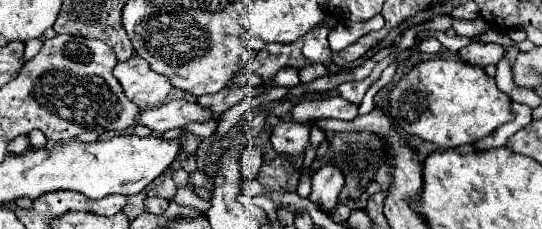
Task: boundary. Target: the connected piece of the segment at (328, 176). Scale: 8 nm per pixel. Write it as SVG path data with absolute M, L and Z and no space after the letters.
M326 164L312 176L312 192L308 200L312 200L320 210L330 210L336 206L342 188L344 188L344 174L334 164Z

